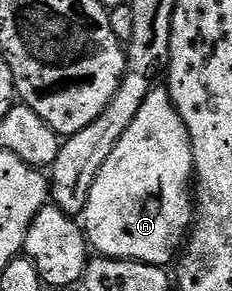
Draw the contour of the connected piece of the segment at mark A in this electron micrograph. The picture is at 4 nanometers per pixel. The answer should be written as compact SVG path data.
M155 89L140 105L140 113L120 137L112 157L100 169L96 185L92 185L84 212L89 246L110 259L135 259L157 267L173 264L196 214L193 179L194 154L184 121L170 100L169 90Z

